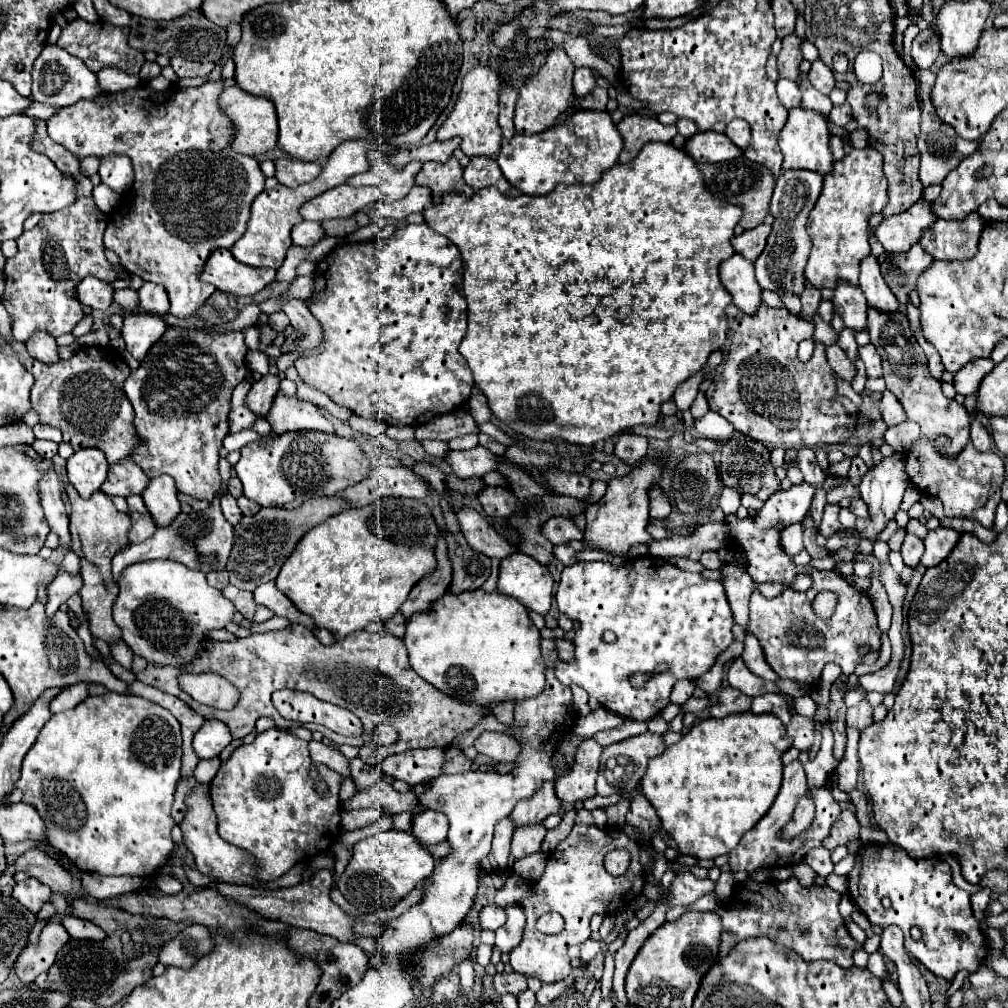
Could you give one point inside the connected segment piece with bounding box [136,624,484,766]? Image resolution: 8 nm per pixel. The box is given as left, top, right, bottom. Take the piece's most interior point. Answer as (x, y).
(387, 689)

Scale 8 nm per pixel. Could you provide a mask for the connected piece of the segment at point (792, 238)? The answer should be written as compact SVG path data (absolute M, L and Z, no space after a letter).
M786 170L774 186L770 214L774 216L772 232L768 236L768 244L760 258L754 262L756 280L764 290L792 290L800 294L806 286L804 280L804 264L810 252L810 236L806 232L808 214L814 208L818 196L822 192L822 176L818 172L808 170Z

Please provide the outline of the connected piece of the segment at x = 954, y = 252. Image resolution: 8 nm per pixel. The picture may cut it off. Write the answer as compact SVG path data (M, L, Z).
M978 212L964 220L936 220L920 238L922 248L936 260L966 260L978 250L978 240L986 222Z

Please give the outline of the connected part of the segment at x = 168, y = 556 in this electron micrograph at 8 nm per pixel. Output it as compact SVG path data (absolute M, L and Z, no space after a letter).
M214 498L214 502L210 504L210 508L202 510L202 512L190 512L190 514L178 514L168 526L162 526L156 530L154 536L150 536L148 540L140 542L140 544L130 544L128 548L120 550L114 560L112 560L112 576L114 582L120 580L122 572L136 564L136 562L144 562L144 560L176 560L184 566L188 566L190 570L200 570L204 574L212 572L212 570L222 570L226 566L226 560L230 556L230 548L232 548L232 524L228 524L220 512L220 498Z

